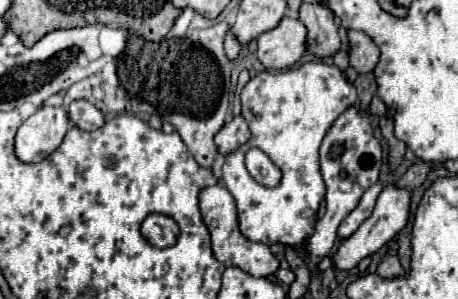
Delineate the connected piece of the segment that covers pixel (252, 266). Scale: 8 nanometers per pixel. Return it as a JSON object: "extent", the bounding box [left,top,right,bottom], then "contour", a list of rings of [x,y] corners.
{"extent":[199,185,279,277],"contour":[[[213,185],[213,187],[205,187],[199,193],[199,209],[203,215],[203,221],[209,229],[211,235],[211,247],[213,247],[213,255],[217,261],[221,261],[223,265],[231,265],[231,267],[239,267],[245,273],[253,275],[253,277],[267,277],[273,275],[279,269],[279,261],[273,257],[273,253],[269,251],[267,245],[263,243],[253,243],[249,239],[245,239],[237,227],[237,211],[235,211],[235,201],[231,197],[231,193],[223,187],[223,185]]]}

